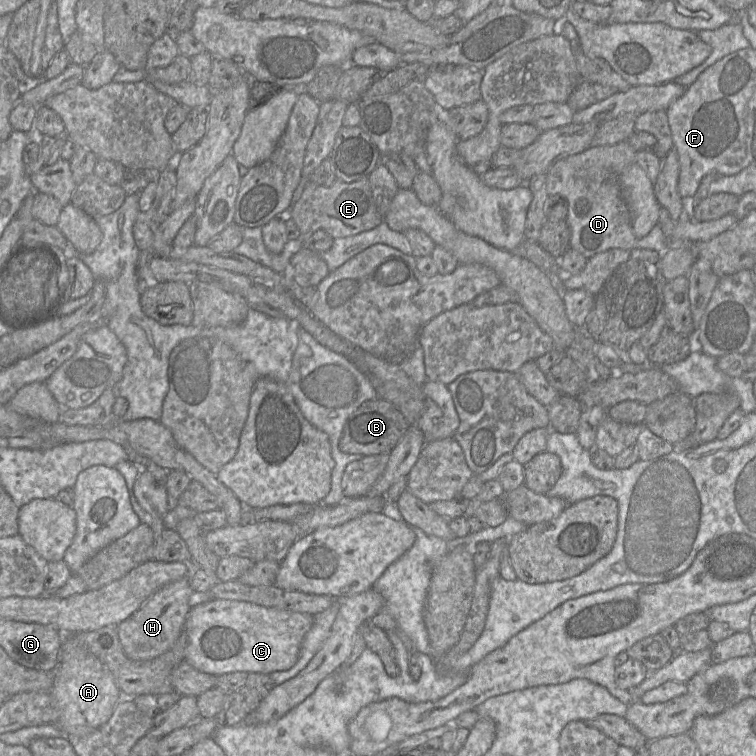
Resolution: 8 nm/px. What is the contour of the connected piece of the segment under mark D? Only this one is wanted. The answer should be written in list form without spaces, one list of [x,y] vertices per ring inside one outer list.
[[[627,141],[615,145],[590,147],[587,150],[568,156],[556,162],[546,173],[546,190],[549,196],[558,195],[568,202],[566,222],[570,226],[570,248],[586,258],[608,249],[619,248],[631,251],[636,241],[632,229],[631,214],[622,197],[619,178],[624,170],[636,162],[636,151]]]

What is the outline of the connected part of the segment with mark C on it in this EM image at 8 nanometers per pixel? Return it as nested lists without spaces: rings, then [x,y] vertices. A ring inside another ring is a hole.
[[[211,599],[193,605],[186,618],[185,632],[188,643],[185,649],[185,661],[197,670],[219,676],[233,672],[270,674],[286,671],[298,661],[305,635],[311,629],[314,616],[307,613],[260,606],[254,603]]]

